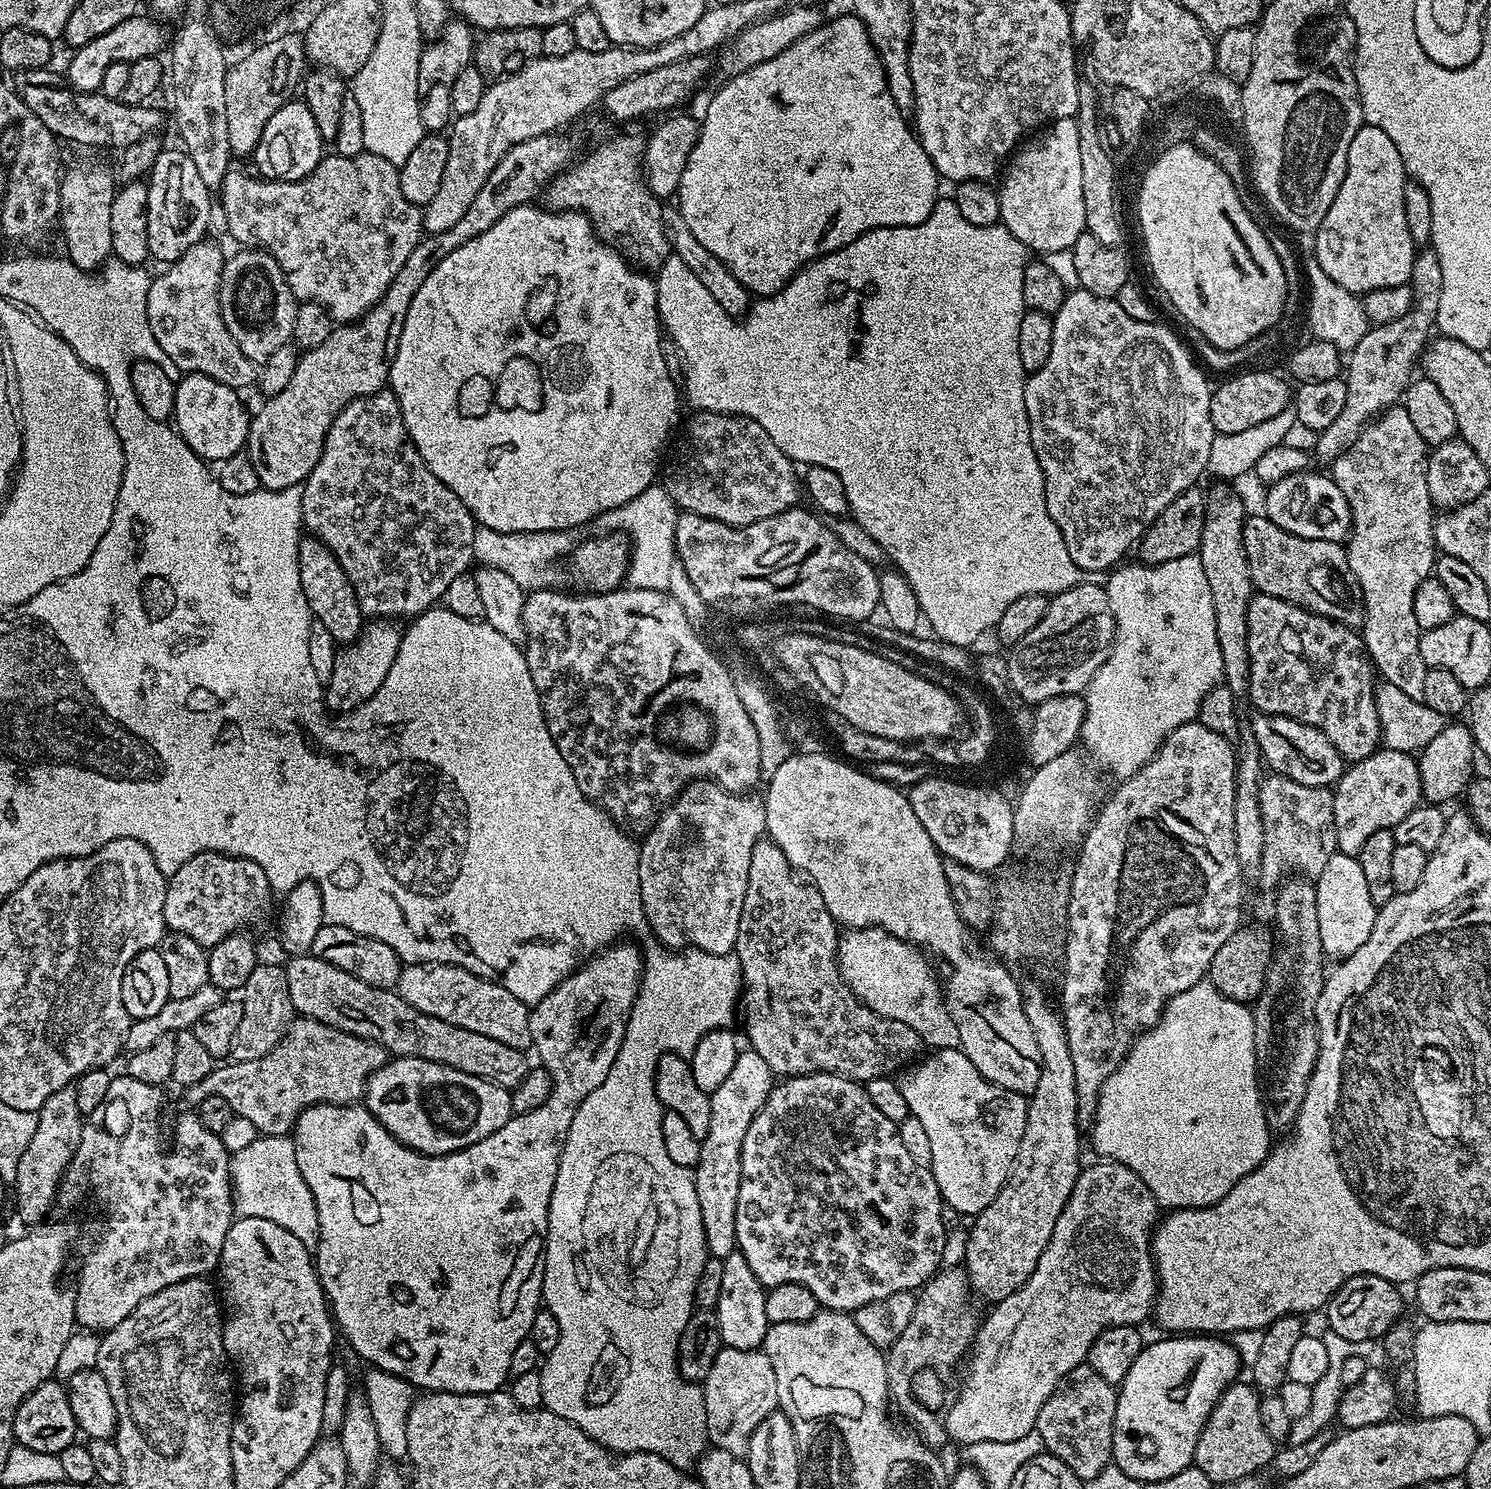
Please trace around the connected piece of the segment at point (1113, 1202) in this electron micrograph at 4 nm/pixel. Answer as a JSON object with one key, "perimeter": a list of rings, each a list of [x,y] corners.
{"perimeter":[[[1111,1162],[1096,1163],[1100,1164],[1092,1164],[1089,1168],[1087,1165],[1081,1171],[1078,1182],[1074,1182],[1074,1190],[1070,1194],[1062,1214],[1058,1214],[1058,1222],[1054,1222],[1054,1234],[1050,1234],[1050,1242],[1046,1242],[1046,1250],[1042,1250],[1042,1258],[1038,1258],[1038,1266],[1034,1266],[1034,1274],[1030,1274],[1030,1278],[1026,1278],[1024,1285],[1014,1294],[1010,1294],[1010,1298],[999,1300],[991,1309],[992,1313],[988,1317],[985,1315],[981,1319],[980,1326],[976,1329],[976,1338],[972,1341],[970,1355],[966,1360],[968,1369],[965,1372],[963,1369],[962,1383],[959,1385],[954,1399],[949,1403],[944,1417],[944,1427],[949,1441],[957,1440],[961,1446],[974,1442],[1014,1442],[1014,1438],[1022,1438],[1022,1434],[1030,1434],[1036,1427],[1038,1410],[1042,1410],[1046,1398],[1050,1398],[1050,1394],[1054,1394],[1054,1390],[1066,1378],[1066,1374],[1070,1374],[1070,1370],[1074,1370],[1087,1361],[1090,1346],[1094,1344],[1094,1338],[1098,1338],[1098,1334],[1102,1334],[1102,1330],[1127,1324],[1140,1326],[1143,1325],[1142,1322],[1147,1316],[1149,1319],[1153,1315],[1158,1295],[1156,1262],[1152,1259],[1152,1234],[1158,1223],[1156,1199],[1154,1194],[1150,1194],[1146,1182],[1142,1182],[1142,1178],[1138,1178],[1138,1174],[1134,1174],[1134,1170]]]}

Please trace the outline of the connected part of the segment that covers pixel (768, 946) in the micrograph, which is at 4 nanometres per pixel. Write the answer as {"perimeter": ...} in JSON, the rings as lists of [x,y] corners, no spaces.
{"perimeter":[[[761,838],[754,846],[754,854],[750,856],[750,878],[746,882],[746,898],[742,898],[742,918],[738,922],[738,938],[734,955],[736,961],[740,963],[740,978],[743,984],[742,988],[742,1020],[744,1016],[744,1032],[748,1035],[751,1051],[756,1052],[765,1060],[766,1066],[770,1066],[773,1077],[791,1078],[794,1076],[806,1076],[810,1072],[834,1072],[838,1076],[845,1076],[851,1080],[867,1082],[874,1078],[883,1076],[892,1076],[908,1067],[921,1055],[922,1049],[921,1036],[906,1022],[897,1020],[888,1020],[885,1016],[880,1016],[870,1006],[866,1006],[854,994],[854,990],[842,978],[840,973],[840,962],[836,958],[836,951],[840,949],[841,935],[836,932],[838,922],[826,910],[826,902],[822,902],[822,894],[807,879],[798,875],[797,869],[793,868],[786,854],[771,838]]]}

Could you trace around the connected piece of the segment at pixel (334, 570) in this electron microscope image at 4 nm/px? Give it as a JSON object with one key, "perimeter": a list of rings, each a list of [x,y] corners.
{"perimeter":[[[308,534],[300,541],[298,562],[302,574],[302,594],[306,594],[306,602],[314,619],[322,622],[326,630],[330,630],[330,638],[334,638],[337,645],[347,646],[354,643],[360,637],[360,631],[364,629],[366,617],[360,610],[354,586],[350,586],[346,570],[342,570],[338,558],[334,558],[332,551],[320,540]]]}

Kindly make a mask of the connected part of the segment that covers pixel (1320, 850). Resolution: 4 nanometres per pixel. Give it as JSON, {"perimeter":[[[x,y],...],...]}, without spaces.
{"perimeter":[[[1272,774],[1261,783],[1259,798],[1264,827],[1264,846],[1258,865],[1261,886],[1275,889],[1289,873],[1305,878],[1320,876],[1326,870],[1326,862],[1337,852],[1332,788],[1302,786],[1302,782],[1294,782],[1290,776]]]}

